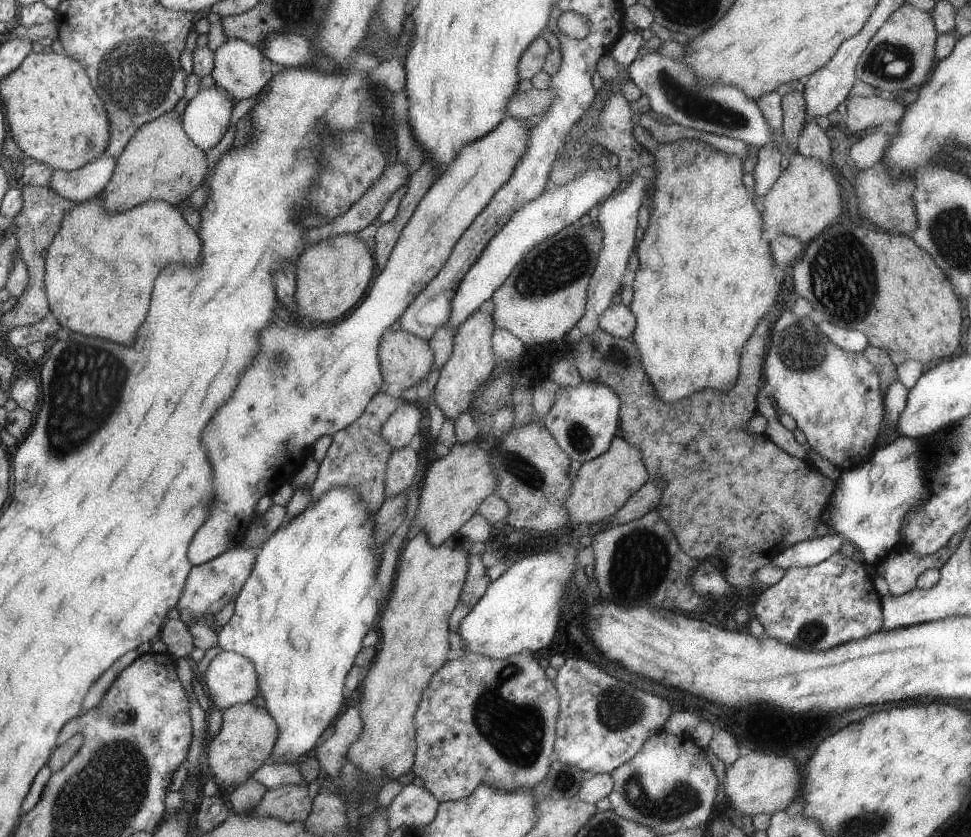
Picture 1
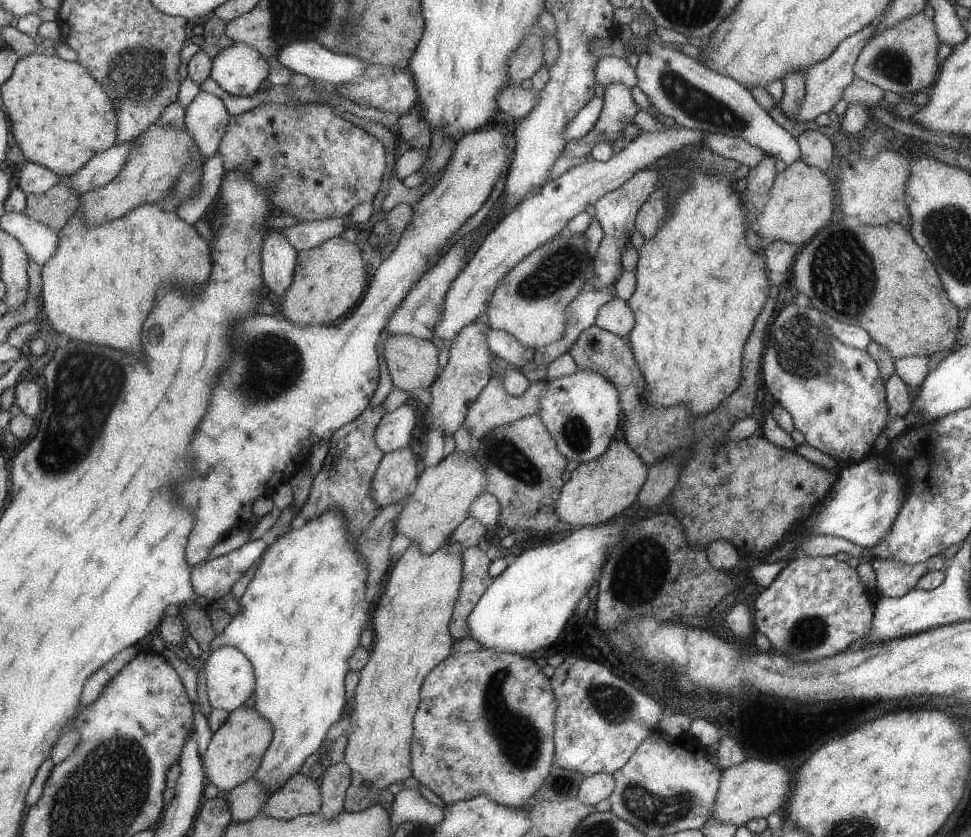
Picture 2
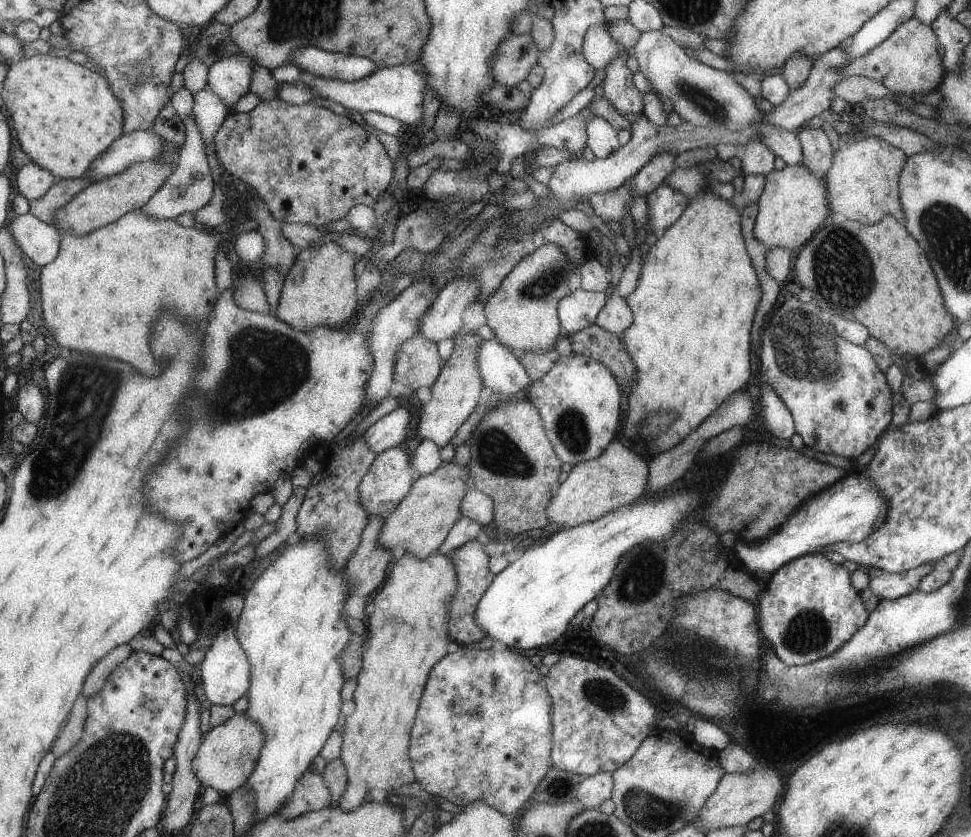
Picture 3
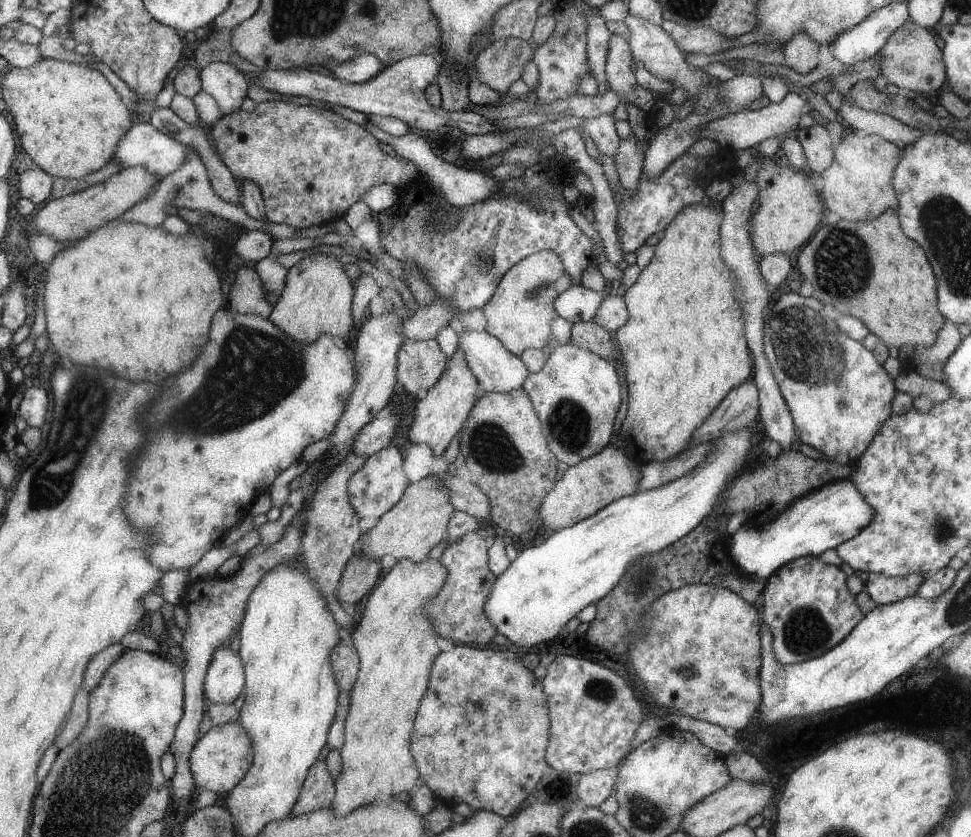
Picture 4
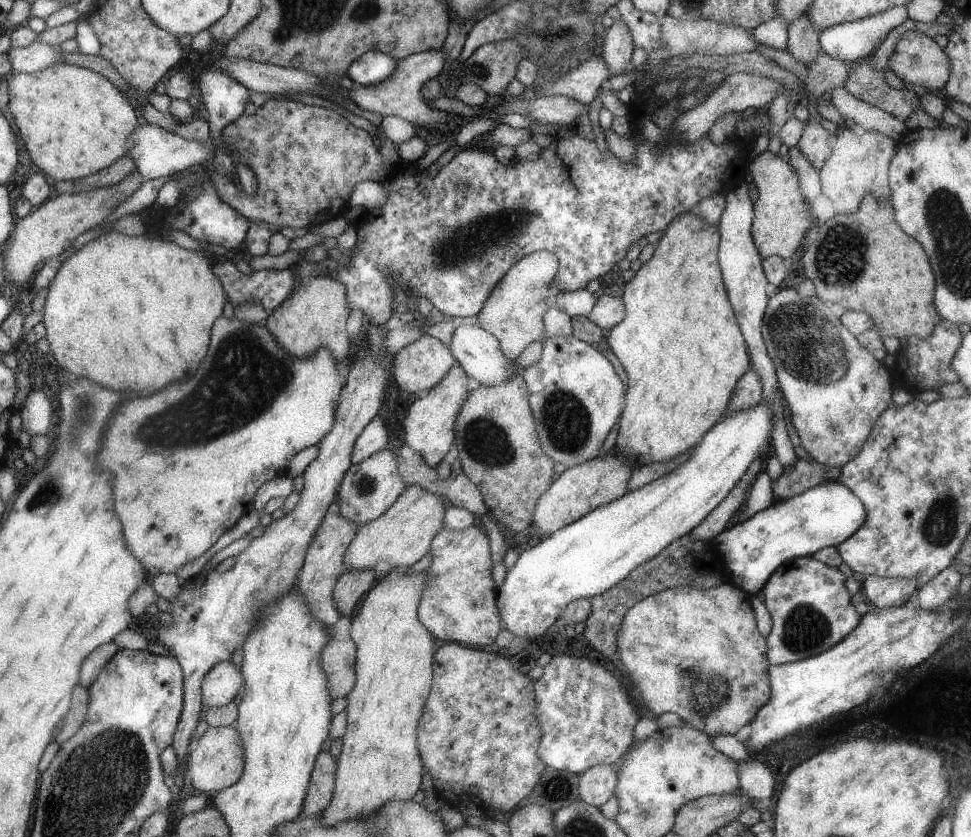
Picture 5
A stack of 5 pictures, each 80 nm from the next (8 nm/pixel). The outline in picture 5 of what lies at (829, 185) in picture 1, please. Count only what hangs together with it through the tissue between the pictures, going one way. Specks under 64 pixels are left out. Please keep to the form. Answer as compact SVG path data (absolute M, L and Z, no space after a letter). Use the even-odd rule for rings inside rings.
M764 150L748 164L748 172L757 187L757 200L752 205L753 220L750 234L763 260L777 256L789 261L793 252L799 248L803 234L811 226L809 203L800 194L799 176L791 164Z

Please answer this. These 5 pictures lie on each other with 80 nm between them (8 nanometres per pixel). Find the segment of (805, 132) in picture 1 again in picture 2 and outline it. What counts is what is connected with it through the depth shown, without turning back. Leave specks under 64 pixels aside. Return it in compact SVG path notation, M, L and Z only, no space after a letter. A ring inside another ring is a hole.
M805 130L796 138L800 159L807 165L825 170L831 167L833 147L824 134L815 130Z

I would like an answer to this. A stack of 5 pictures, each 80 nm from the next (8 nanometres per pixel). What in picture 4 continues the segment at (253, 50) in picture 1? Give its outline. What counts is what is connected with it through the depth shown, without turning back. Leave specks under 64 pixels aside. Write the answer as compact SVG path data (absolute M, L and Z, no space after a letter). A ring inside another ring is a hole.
M216 61L203 66L198 74L200 91L215 100L221 117L240 110L242 101L246 98L248 82L237 68Z

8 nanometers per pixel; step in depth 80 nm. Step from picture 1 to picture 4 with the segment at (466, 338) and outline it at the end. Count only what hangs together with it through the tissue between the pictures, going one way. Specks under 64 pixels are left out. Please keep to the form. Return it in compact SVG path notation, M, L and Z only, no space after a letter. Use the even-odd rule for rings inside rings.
M455 349L448 358L447 368L441 374L440 380L428 388L425 398L415 404L413 422L408 431L411 444L428 444L434 455L443 454L444 450L449 447L452 438L461 429L461 424L465 422L465 418L468 418L469 410L472 410L477 395L481 392L477 378L465 364L463 352Z

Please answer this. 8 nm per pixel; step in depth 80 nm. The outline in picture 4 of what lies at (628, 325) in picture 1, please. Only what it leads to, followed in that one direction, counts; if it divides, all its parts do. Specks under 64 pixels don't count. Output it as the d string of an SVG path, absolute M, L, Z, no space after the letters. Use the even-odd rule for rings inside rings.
M620 292L605 295L599 302L591 321L612 334L628 321L628 311Z

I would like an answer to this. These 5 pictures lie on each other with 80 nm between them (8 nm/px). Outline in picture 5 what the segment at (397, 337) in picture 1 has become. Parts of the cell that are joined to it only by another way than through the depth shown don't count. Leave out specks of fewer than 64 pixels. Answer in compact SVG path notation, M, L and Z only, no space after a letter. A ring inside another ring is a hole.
M423 334L393 356L392 376L401 391L418 394L433 389L455 366L448 348Z

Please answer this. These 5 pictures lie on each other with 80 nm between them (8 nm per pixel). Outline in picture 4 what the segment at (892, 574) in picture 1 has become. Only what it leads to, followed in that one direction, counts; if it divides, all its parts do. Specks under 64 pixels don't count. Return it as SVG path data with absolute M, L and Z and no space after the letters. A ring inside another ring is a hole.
M869 573L863 578L863 591L868 594L875 605L893 604L907 596L912 596L924 580L922 574L887 577Z

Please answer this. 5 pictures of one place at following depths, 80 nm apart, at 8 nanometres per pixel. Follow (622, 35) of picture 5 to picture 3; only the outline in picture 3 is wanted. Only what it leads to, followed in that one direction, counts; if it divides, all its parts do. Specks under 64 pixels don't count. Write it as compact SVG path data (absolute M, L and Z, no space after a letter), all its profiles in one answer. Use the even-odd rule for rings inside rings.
M622 46L618 55L608 62L606 75L601 84L602 97L609 101L621 116L629 112L642 112L642 94L632 85L633 70L631 54Z

